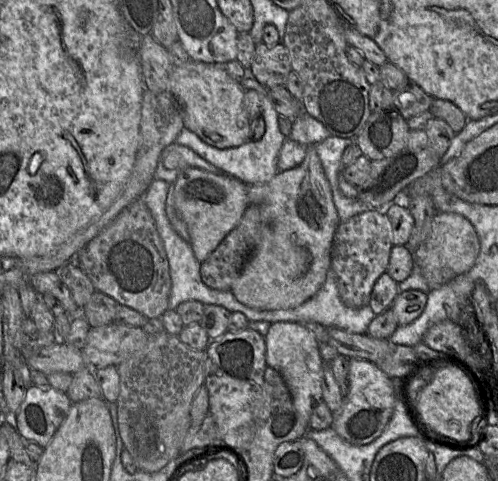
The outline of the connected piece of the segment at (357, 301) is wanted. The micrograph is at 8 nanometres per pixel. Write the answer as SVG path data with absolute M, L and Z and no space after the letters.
M367 210L339 222L331 248L331 270L336 275L340 299L346 306L360 308L369 304L374 283L387 270L392 247L391 223L383 210Z

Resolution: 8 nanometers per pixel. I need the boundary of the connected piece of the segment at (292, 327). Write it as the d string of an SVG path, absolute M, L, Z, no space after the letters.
M275 322L266 334L266 363L283 377L297 413L309 422L314 407L322 400L324 361L319 352L319 342L314 333L296 322Z

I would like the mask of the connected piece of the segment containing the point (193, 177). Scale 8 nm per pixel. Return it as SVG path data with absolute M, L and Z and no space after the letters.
M187 168L175 181L174 203L187 226L194 255L203 262L236 227L249 206L247 188L242 181L224 173Z

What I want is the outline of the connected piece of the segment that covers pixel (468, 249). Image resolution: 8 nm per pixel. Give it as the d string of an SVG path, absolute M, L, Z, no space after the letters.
M438 212L431 232L413 251L414 263L426 279L430 289L438 288L454 277L468 271L480 250L479 238L472 223L464 216L451 212Z

